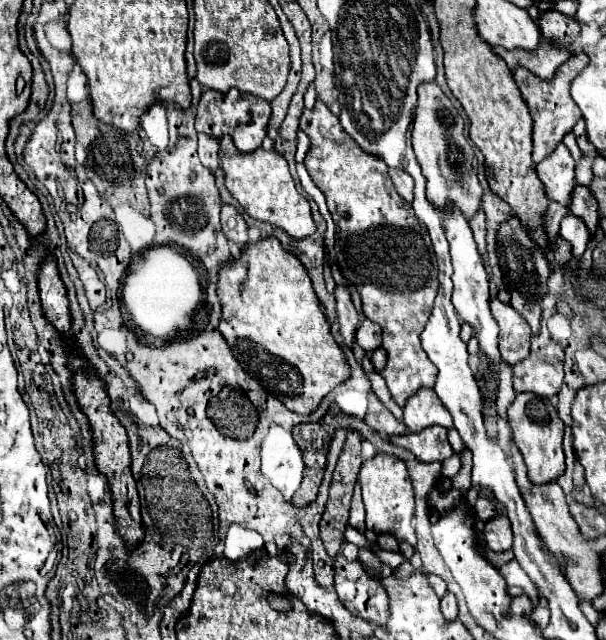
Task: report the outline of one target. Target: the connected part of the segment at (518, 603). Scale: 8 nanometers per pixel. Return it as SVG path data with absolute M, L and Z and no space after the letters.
M520 595L520 597L512 597L512 611L516 615L524 615L524 617L530 617L532 613L532 603L528 599L528 595Z

